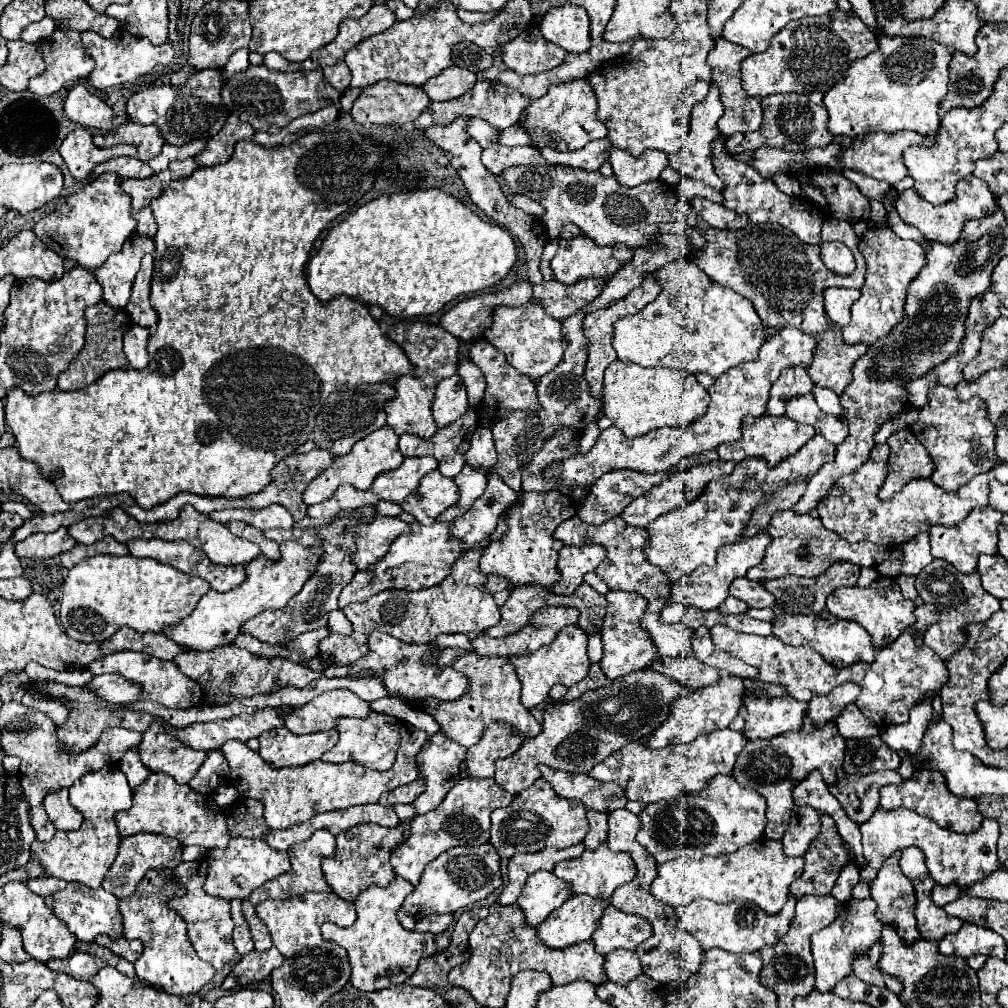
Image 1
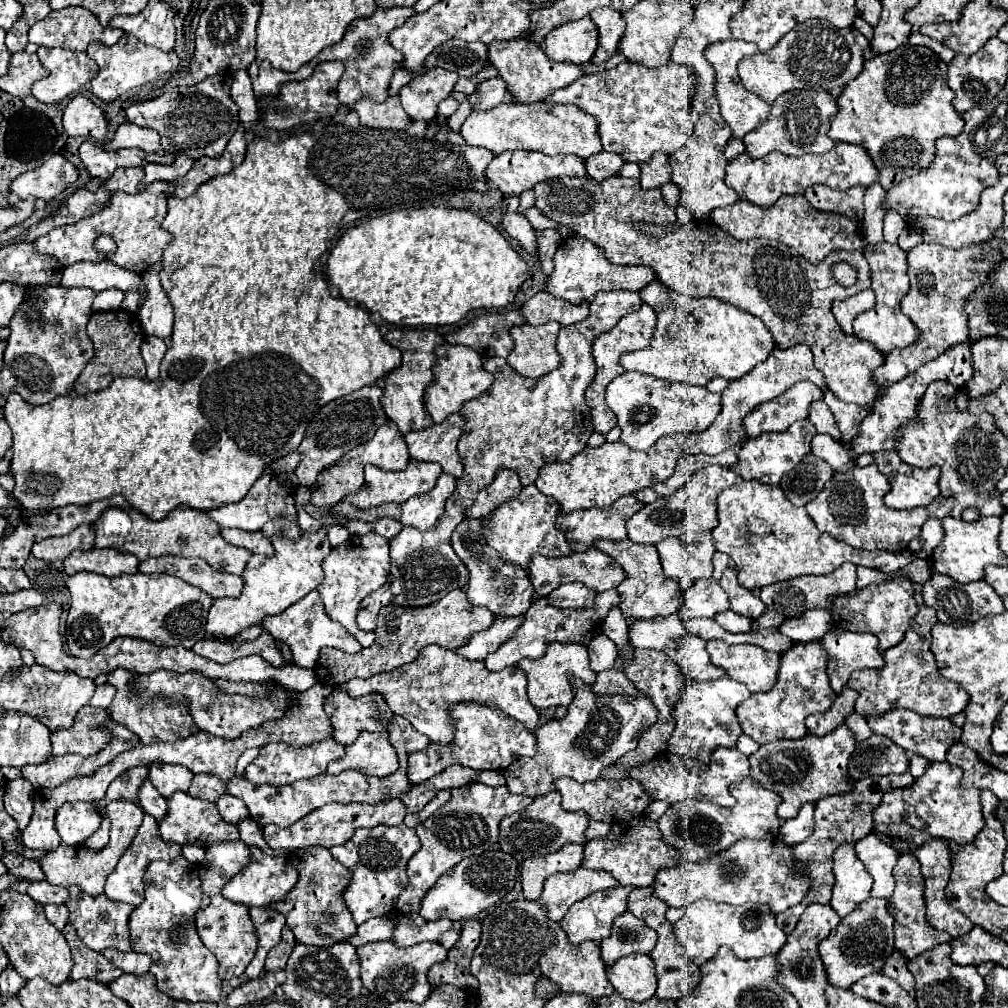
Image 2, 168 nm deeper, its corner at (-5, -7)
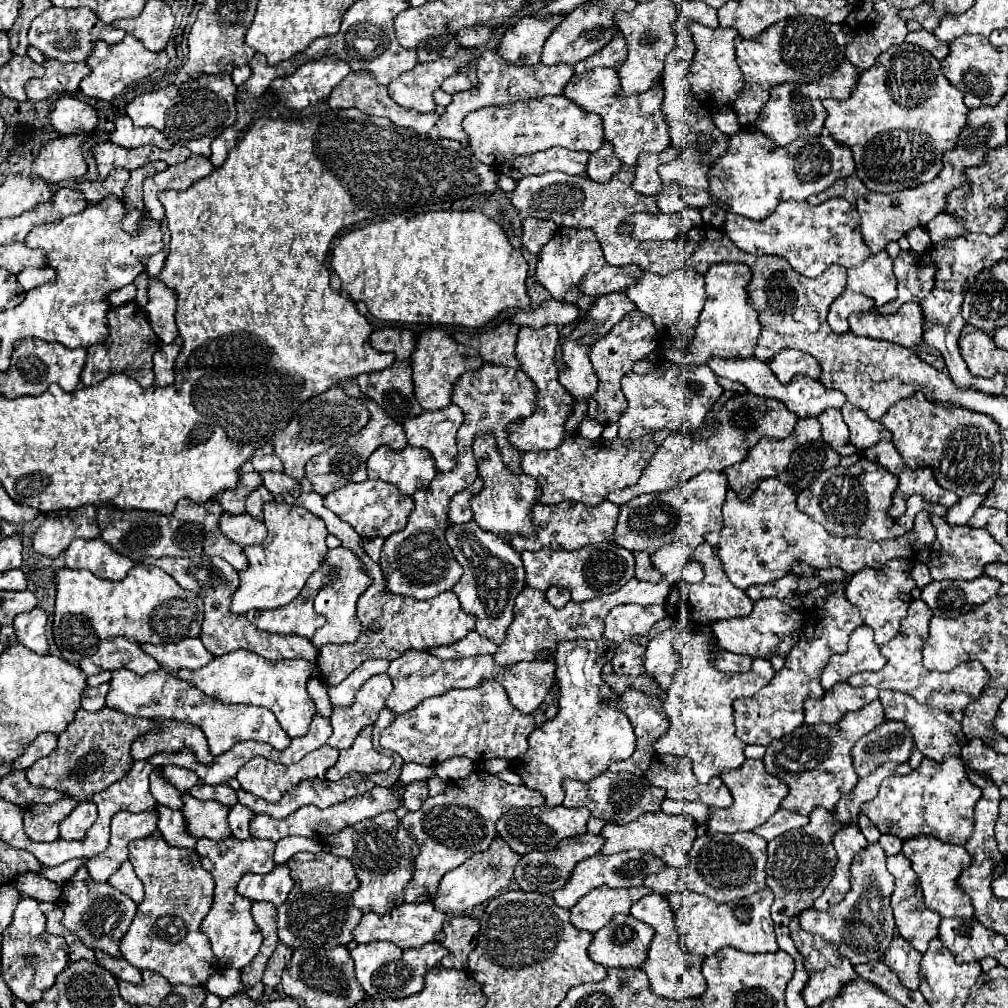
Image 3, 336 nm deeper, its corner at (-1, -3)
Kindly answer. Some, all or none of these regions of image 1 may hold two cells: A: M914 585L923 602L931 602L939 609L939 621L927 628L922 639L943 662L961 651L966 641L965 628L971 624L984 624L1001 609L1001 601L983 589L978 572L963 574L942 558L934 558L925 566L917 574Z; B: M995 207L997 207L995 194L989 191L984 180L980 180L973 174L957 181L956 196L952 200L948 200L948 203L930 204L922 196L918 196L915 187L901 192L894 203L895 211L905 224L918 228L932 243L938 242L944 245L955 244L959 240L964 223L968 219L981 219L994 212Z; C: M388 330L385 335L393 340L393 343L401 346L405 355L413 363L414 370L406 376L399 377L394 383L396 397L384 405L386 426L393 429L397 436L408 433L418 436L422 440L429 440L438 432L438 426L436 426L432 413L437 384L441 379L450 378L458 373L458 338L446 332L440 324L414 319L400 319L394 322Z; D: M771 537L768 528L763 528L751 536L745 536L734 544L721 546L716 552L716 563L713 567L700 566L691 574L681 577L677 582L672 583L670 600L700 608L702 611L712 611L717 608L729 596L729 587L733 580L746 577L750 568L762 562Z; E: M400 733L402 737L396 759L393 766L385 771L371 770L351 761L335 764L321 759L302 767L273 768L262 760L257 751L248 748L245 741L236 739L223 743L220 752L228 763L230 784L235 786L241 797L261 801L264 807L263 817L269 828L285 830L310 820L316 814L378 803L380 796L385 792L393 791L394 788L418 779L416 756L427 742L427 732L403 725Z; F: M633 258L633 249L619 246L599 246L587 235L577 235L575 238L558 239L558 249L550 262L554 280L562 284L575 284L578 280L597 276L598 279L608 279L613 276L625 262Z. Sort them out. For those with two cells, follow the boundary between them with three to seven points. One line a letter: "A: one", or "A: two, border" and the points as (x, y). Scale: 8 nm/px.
A: one
B: one
C: one
D: one
E: one
F: one

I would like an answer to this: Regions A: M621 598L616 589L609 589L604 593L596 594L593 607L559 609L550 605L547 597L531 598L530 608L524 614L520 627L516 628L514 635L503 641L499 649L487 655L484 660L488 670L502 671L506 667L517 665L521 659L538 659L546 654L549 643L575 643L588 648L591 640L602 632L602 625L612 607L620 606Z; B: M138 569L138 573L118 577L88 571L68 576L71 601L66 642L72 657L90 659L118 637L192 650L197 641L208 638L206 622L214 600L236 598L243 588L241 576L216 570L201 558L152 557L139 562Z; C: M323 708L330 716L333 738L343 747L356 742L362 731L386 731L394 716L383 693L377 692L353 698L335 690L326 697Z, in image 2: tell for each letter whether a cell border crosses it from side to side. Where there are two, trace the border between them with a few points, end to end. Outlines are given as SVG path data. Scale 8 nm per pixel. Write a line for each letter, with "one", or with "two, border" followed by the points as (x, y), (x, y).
A: one
B: two, border (139, 572), (165, 572), (172, 574), (203, 590), (214, 599)
C: one

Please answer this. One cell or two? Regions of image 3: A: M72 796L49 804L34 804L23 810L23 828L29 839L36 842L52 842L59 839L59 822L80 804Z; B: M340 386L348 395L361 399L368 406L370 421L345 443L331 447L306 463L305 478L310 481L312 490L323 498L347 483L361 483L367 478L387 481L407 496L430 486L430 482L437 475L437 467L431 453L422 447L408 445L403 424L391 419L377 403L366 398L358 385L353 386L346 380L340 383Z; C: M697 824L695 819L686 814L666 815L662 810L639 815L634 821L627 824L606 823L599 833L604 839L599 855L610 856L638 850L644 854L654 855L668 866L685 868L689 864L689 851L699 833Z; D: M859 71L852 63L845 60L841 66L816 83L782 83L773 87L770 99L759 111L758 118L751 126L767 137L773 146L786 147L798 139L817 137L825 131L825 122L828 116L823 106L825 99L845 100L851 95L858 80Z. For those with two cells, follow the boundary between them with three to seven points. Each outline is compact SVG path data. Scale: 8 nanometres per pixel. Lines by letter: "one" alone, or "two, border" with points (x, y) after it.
A: one
B: two, border (407, 445), (399, 451), (393, 451), (386, 445), (379, 446), (366, 459), (367, 477)
C: one
D: one

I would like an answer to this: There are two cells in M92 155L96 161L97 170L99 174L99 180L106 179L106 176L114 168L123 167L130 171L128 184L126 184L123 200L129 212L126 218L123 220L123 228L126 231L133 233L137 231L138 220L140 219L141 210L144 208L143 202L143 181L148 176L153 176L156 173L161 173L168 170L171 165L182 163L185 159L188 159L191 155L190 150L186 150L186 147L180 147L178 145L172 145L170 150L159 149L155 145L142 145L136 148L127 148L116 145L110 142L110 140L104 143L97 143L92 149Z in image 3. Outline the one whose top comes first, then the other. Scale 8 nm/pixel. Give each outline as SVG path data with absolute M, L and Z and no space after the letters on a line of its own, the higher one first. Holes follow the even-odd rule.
M110 140L104 143L97 143L92 149L92 155L96 161L99 180L106 179L106 176L114 168L123 167L132 171L156 161L163 161L168 166L182 163L191 155L186 147L172 145L170 150L159 149L155 145L142 145L136 148L127 148L116 145Z
M163 161L148 163L138 169L130 171L128 184L126 184L123 200L129 212L123 220L123 228L133 233L137 231L138 220L140 219L141 210L144 208L143 202L143 181L148 176L161 173L168 170L168 164Z

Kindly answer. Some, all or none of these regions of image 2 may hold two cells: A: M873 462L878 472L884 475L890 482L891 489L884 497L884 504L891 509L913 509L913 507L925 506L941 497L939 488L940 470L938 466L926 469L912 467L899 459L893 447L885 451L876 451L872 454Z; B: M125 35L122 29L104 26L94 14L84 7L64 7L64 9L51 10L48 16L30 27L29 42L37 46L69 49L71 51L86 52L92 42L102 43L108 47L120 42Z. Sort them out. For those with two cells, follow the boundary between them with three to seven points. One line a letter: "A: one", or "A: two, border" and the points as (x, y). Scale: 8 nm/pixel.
A: one
B: one

